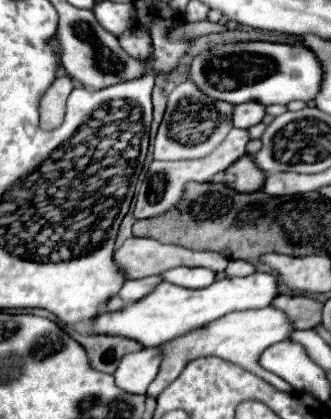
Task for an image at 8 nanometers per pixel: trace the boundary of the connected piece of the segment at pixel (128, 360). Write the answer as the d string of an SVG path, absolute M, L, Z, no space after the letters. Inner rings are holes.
M143 348L139 352L127 354L115 370L115 384L129 394L143 396L147 386L155 380L159 364L161 352L157 348Z

